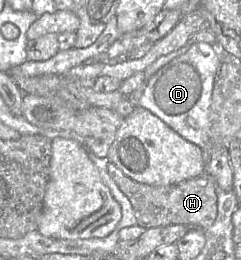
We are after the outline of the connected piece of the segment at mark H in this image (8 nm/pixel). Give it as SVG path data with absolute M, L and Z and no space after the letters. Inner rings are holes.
M113 162L108 163L107 170L130 201L137 220L136 224L145 229L172 224L206 229L214 222L217 213L216 184L212 176L206 171L199 176L176 184L153 186L134 181Z

